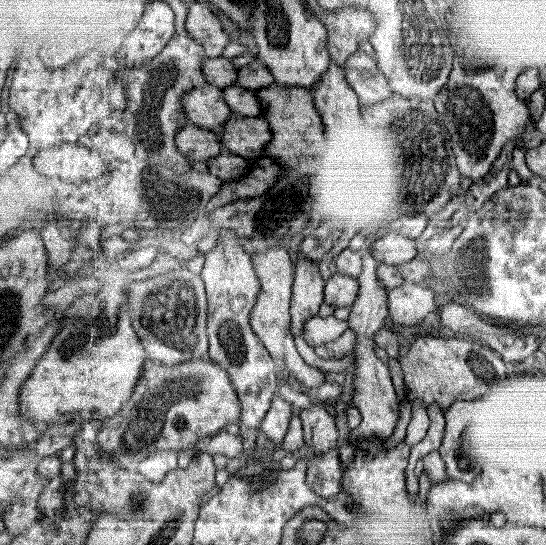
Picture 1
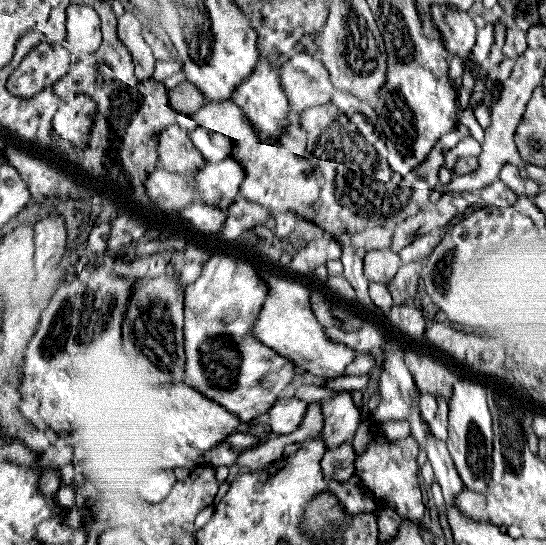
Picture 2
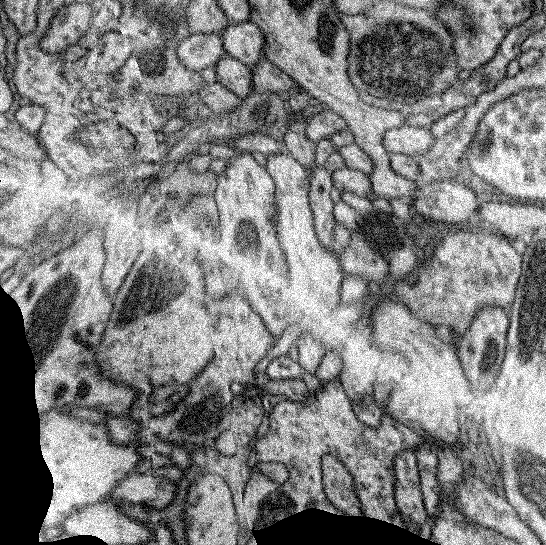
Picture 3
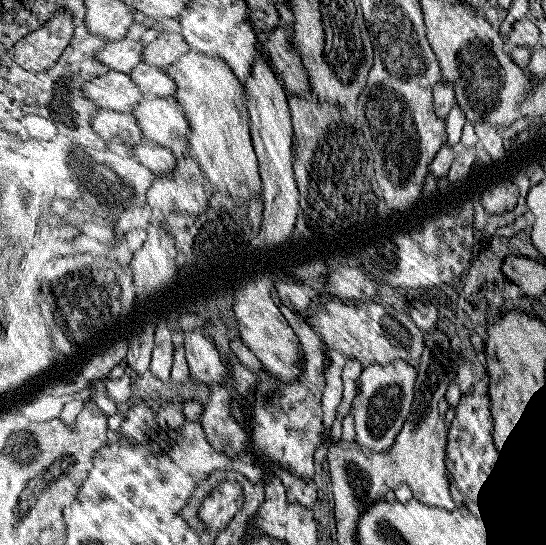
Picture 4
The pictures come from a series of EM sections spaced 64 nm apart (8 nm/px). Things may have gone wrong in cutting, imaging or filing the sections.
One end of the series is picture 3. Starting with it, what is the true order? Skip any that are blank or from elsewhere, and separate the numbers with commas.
3, 2, 1, 4

